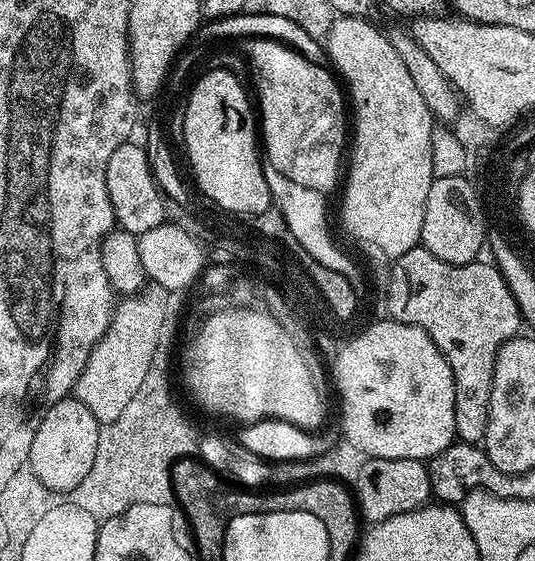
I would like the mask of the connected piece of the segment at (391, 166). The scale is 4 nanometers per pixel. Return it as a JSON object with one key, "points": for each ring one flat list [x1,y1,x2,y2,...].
{"points":[[361,16,334,19,325,39,325,52,331,55,334,71,341,80,343,75,342,83,353,113,353,135,349,140,351,169,345,172,347,189,343,192,343,224,361,243,368,244,373,251,388,256,388,261,393,262,421,241,425,198,429,198,429,186,436,178,431,148,435,124,429,106,425,106,425,98,421,98,413,78,409,78,409,70,405,70,405,62,401,62,397,50,393,50,390,35,374,28,371,22]]}

